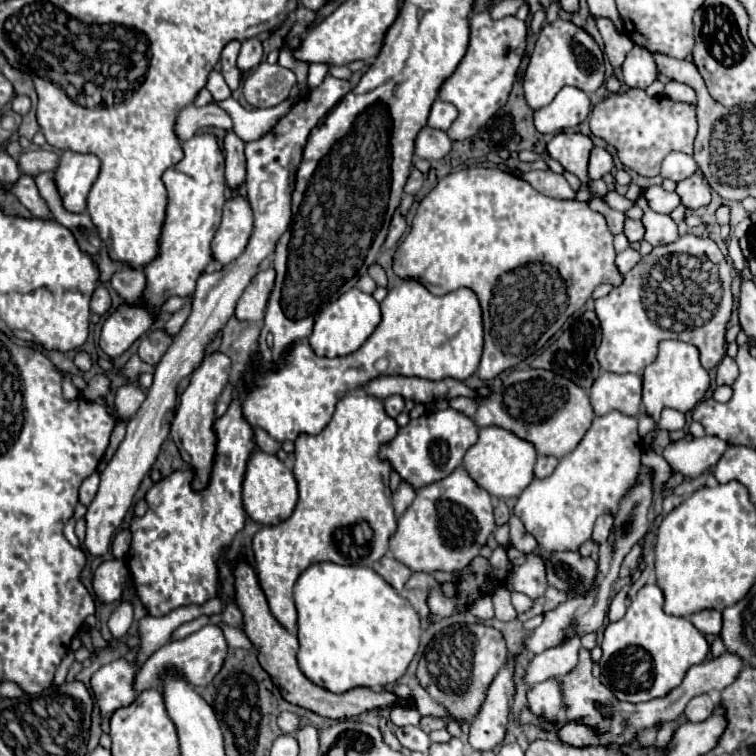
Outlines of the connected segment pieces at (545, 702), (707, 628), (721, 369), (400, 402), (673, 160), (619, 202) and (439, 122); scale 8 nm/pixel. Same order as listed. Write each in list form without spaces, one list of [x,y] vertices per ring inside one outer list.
[[[556,679],[536,683],[528,689],[528,707],[542,721],[554,721],[562,707],[562,689]]]
[[[698,611],[690,615],[690,623],[704,635],[706,633],[718,635],[722,629],[722,613],[720,611]]]
[[[724,357],[718,365],[718,375],[716,375],[716,383],[718,385],[730,385],[734,383],[734,379],[738,377],[738,367],[736,367],[736,361],[732,357]]]
[[[392,395],[392,397],[388,397],[388,399],[384,401],[384,405],[386,405],[386,413],[388,413],[390,417],[398,417],[398,413],[404,411],[406,401],[404,401],[400,395]]]
[[[670,153],[662,163],[660,175],[666,177],[666,179],[672,179],[672,181],[682,181],[682,179],[690,177],[696,169],[698,169],[698,165],[696,165],[692,155]]]
[[[608,193],[606,195],[606,199],[604,199],[612,209],[616,209],[616,211],[622,211],[622,213],[626,213],[630,207],[634,207],[634,201],[630,201],[628,197],[624,197],[624,195],[618,195],[618,193]]]
[[[436,99],[432,109],[430,109],[428,125],[436,127],[436,129],[442,129],[442,131],[448,131],[448,127],[454,123],[456,117],[458,117],[458,109],[452,103]]]

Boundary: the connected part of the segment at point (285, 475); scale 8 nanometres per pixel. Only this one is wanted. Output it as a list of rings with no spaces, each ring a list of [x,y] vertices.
[[[254,449],[246,463],[246,473],[244,473],[244,481],[242,481],[242,501],[244,501],[246,513],[256,523],[276,525],[276,523],[288,519],[294,511],[294,505],[298,501],[296,479],[292,475],[292,471],[276,455]]]

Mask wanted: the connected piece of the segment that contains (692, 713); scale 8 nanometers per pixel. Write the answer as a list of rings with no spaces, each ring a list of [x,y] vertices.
[[[702,693],[702,695],[696,695],[688,701],[688,705],[684,709],[684,715],[688,717],[688,721],[702,721],[702,719],[708,719],[712,715],[714,707],[716,707],[714,695]]]

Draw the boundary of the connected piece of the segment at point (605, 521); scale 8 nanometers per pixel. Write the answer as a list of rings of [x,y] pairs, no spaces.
[[[604,513],[602,517],[596,519],[594,533],[592,533],[592,541],[594,541],[594,543],[600,545],[600,543],[604,543],[604,541],[608,539],[608,535],[610,535],[610,527],[612,527],[612,521],[614,521],[612,513]]]

